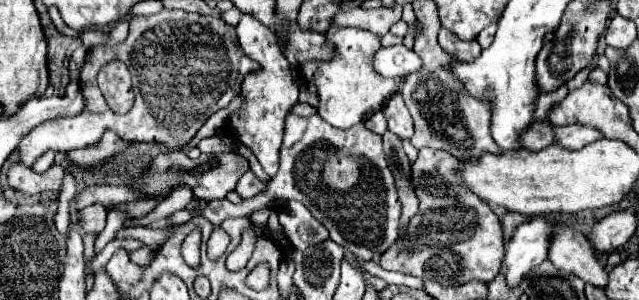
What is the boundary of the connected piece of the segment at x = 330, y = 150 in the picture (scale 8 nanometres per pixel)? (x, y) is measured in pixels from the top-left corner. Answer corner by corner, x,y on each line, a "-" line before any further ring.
290,114
280,148
280,170
268,182
266,192
242,204
232,204
228,198
212,200
200,214
218,226
230,216
250,216
274,198
302,202
326,226
336,244
342,244
364,262
378,258
398,240
400,200
394,192
394,176
382,152
382,136
364,126
338,130
318,114
308,118

